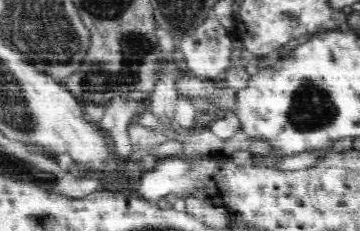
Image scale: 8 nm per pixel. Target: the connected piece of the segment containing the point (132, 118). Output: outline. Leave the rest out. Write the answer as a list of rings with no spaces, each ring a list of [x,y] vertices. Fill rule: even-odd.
[[[128,94],[117,95],[105,105],[105,114],[97,123],[114,139],[118,153],[128,156],[132,153],[132,144],[128,136],[128,126],[134,123],[144,111],[146,102],[128,97]]]

